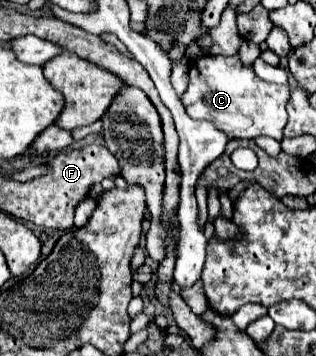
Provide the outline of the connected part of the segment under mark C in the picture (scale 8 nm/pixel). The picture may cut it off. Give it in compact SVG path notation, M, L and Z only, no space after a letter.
M201 57L191 63L197 69L197 77L189 77L189 87L183 95L183 105L191 119L215 121L231 139L253 139L257 135L269 135L277 141L283 139L283 127L287 121L287 85L275 85L259 79L251 67L245 67L239 57Z

